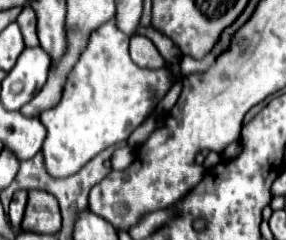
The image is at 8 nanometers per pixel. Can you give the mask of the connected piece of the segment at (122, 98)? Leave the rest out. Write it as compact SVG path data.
M112 18L106 24L102 24L100 28L96 28L90 34L88 44L82 50L78 62L68 72L60 102L56 106L52 106L52 108L46 108L40 114L40 122L48 130L48 136L46 136L44 146L42 146L44 166L46 166L46 172L52 178L68 178L68 176L76 174L84 164L88 164L102 150L128 140L128 136L152 114L152 110L158 106L158 102L172 88L176 76L174 76L170 64L166 64L166 66L162 66L158 70L140 68L138 64L132 62L128 46L130 46L130 36L124 34L116 26L116 18Z

